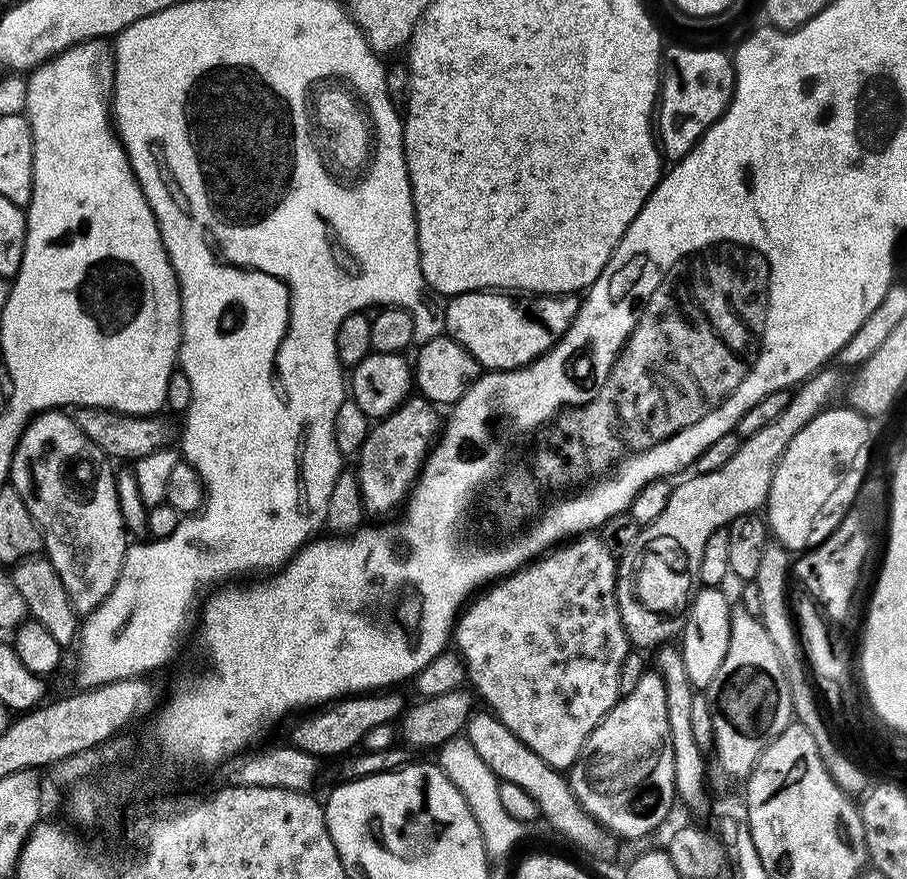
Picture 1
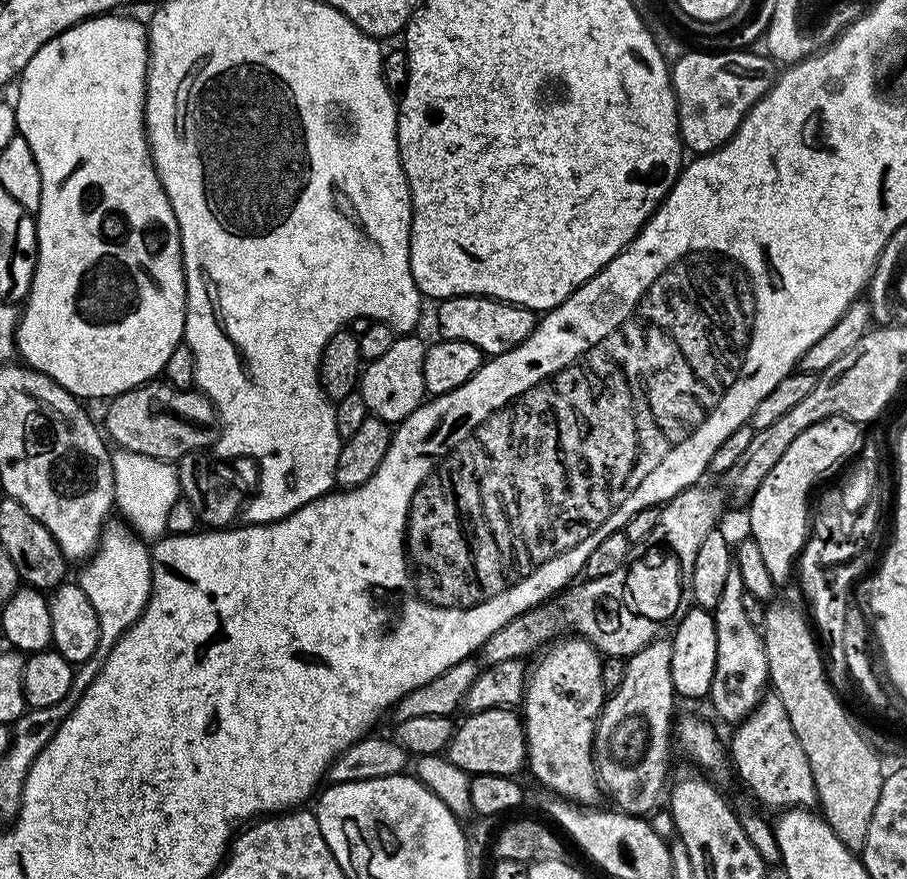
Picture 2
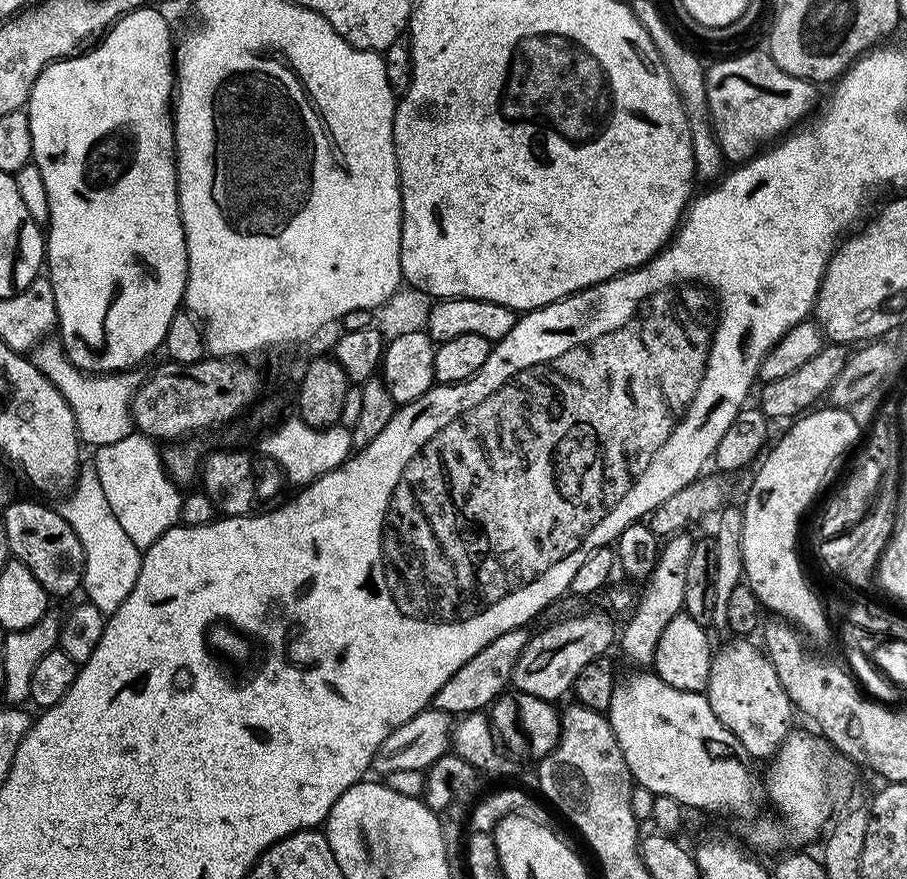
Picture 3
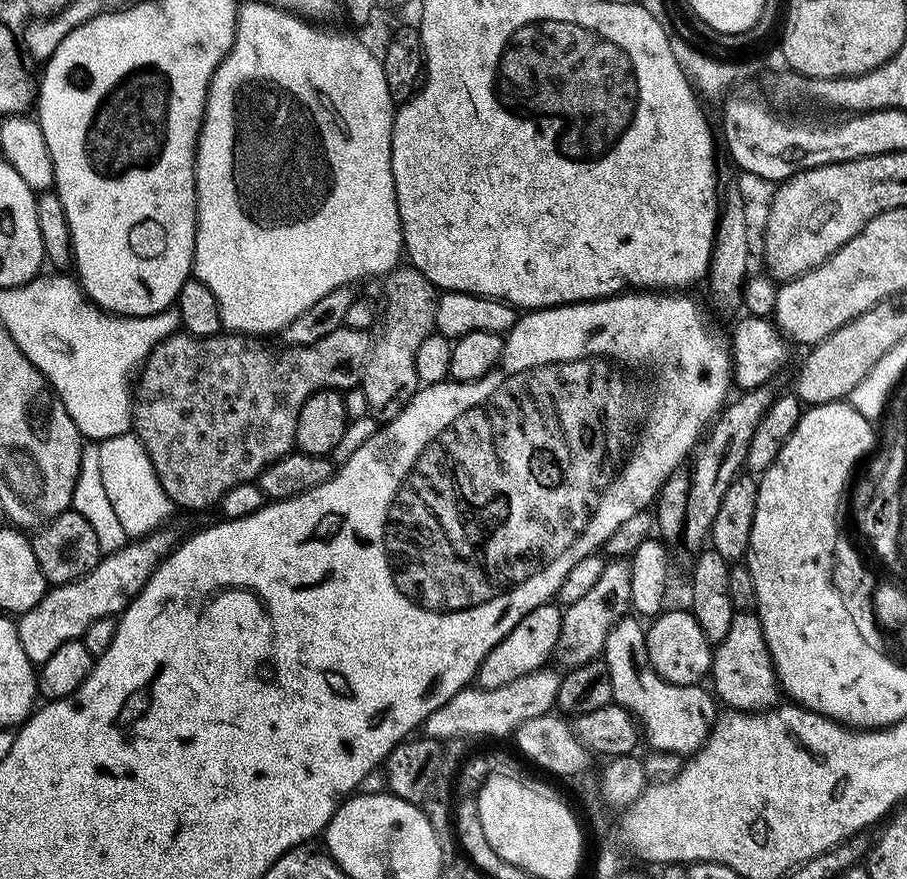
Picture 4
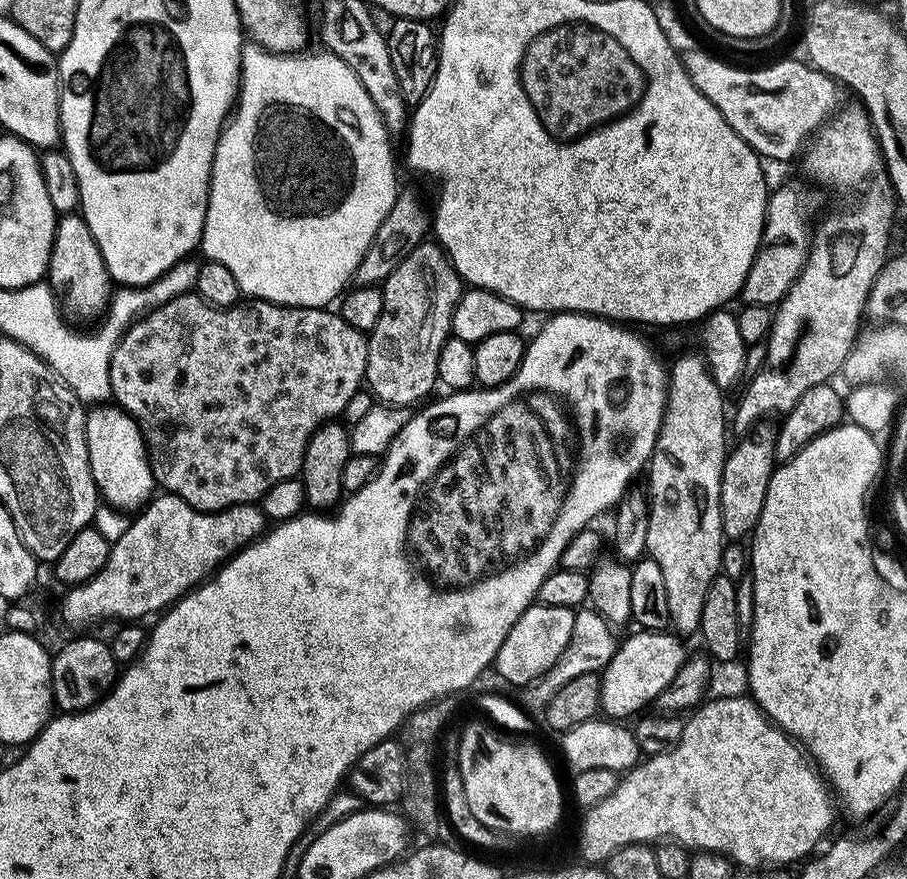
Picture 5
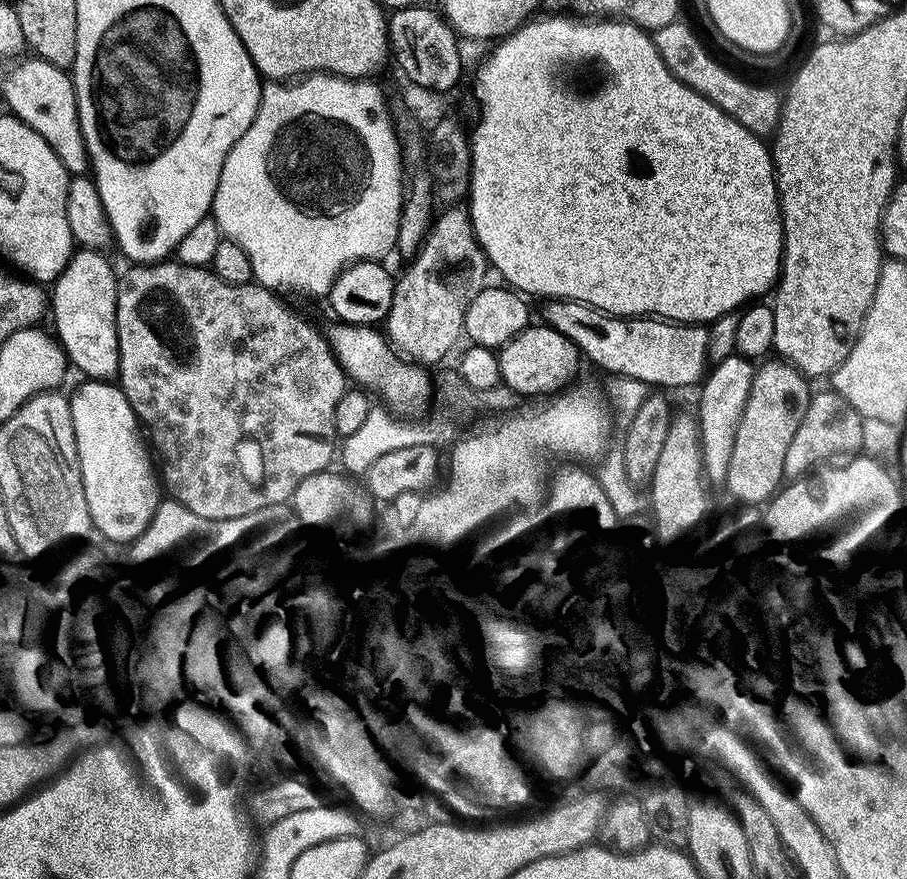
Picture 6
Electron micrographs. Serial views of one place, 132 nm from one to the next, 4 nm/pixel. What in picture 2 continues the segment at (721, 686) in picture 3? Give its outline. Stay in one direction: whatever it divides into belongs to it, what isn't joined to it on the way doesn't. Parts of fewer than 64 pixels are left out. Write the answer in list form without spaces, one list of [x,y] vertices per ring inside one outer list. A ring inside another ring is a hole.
[[[768,694],[760,703],[735,725],[736,733],[730,740],[730,760],[736,763],[736,772],[744,784],[765,804],[775,810],[787,810],[816,804],[814,774],[810,774],[810,762],[802,751],[802,742],[790,726],[786,706],[774,694]]]

